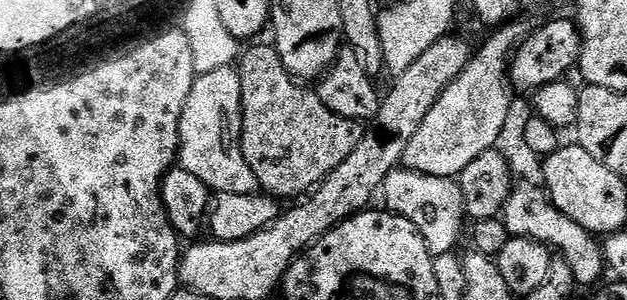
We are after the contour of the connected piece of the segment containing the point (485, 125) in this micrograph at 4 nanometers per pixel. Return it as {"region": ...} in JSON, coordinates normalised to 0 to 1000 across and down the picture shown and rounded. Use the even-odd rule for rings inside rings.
{"region":[[[815,70],[807,83],[781,107],[783,120],[770,143],[770,160],[759,167],[753,180],[748,217],[730,250],[697,323],[697,350],[684,363],[684,380],[678,387],[678,403],[671,403],[671,430],[652,470],[652,497],[646,497],[641,553],[652,570],[670,570],[691,590],[705,597],[726,597],[742,563],[742,550],[751,547],[759,523],[767,523],[767,510],[785,500],[802,430],[805,390],[810,387],[812,350],[818,327],[817,293],[812,287],[812,227],[815,190],[823,157],[847,113],[848,80]]]}

